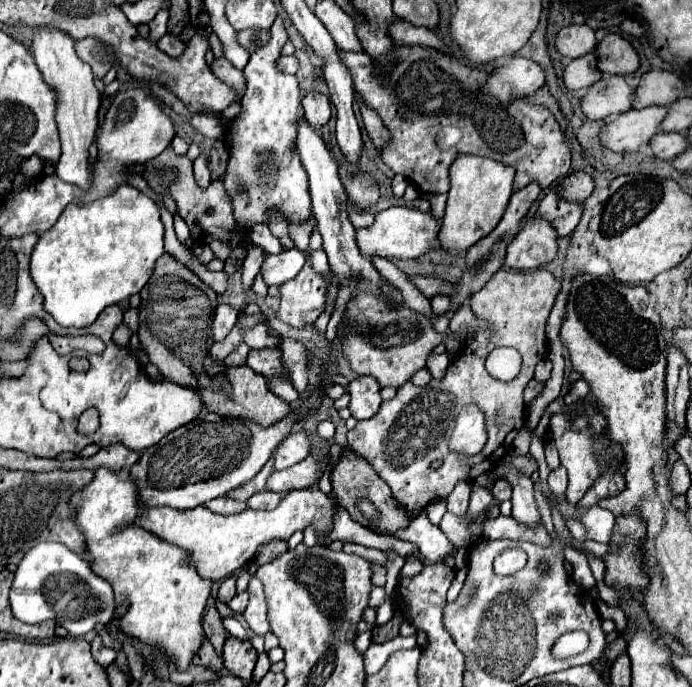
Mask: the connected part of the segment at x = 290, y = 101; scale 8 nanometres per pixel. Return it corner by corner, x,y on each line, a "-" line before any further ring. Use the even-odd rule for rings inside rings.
276,17
270,27
268,43
264,43
250,55
250,61
242,71
246,79
246,93
240,99
242,113
226,127
226,143
230,145
230,161
224,177
226,191
230,191
230,197
234,199
234,211
238,219
242,219
242,223
246,225
266,223
266,211
272,207
282,209
286,219
294,221
302,221
312,213
306,187
306,171
302,171
298,155
290,155
290,147
296,135
296,121
302,113
302,93
296,77
280,73
274,65
286,41
288,33
284,19
-
238,185
244,185
246,193
242,193

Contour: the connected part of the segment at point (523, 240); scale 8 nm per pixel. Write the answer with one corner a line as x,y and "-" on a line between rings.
532,217
510,241
506,265
518,271
548,265
558,253
558,231
546,217

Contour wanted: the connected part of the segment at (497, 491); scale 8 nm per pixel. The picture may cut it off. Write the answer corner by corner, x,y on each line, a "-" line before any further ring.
498,479
498,481
494,483
494,487
492,487
492,495
496,497
498,503
508,501
508,499
512,497
512,485
510,485
508,481
504,481
504,479

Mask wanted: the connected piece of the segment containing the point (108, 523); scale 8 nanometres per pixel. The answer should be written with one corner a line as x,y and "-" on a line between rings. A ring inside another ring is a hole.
94,469
94,479
76,491
68,505
74,507
72,521
86,539
82,559
90,559
90,569
112,585
116,609
126,605
126,611
114,619
118,631
152,647
162,647
166,659
178,671
186,671
204,641
200,617
214,581
198,575
188,551
136,525
144,507
140,507
138,487
126,471

